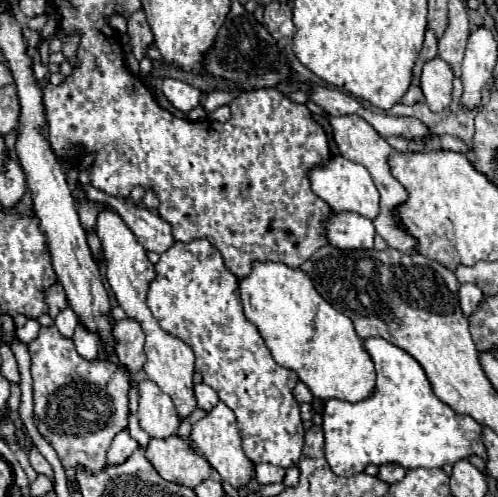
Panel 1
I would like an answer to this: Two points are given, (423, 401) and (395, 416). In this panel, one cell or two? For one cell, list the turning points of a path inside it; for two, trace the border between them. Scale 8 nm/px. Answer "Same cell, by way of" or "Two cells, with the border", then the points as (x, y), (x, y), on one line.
Same cell, by way of (407, 403)

